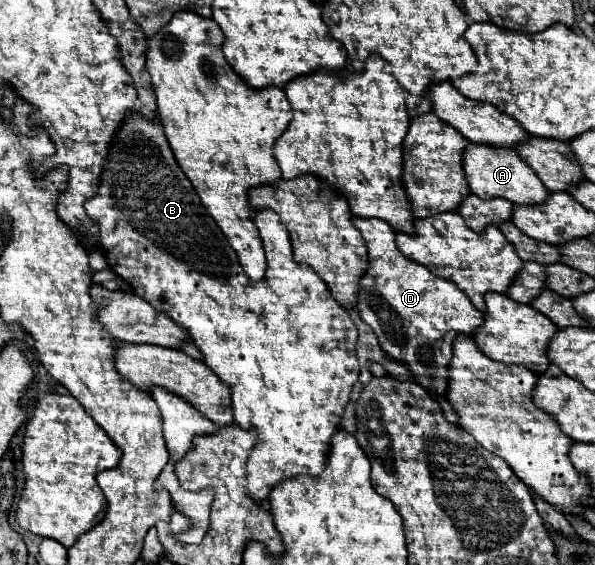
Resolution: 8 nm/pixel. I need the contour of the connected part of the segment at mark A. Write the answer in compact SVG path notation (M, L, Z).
M470 142L464 152L464 170L466 170L466 180L470 184L470 190L482 200L504 198L518 206L534 206L546 202L550 194L546 186L540 182L540 178L534 174L534 170L526 166L526 162L516 154L516 150L486 148Z

